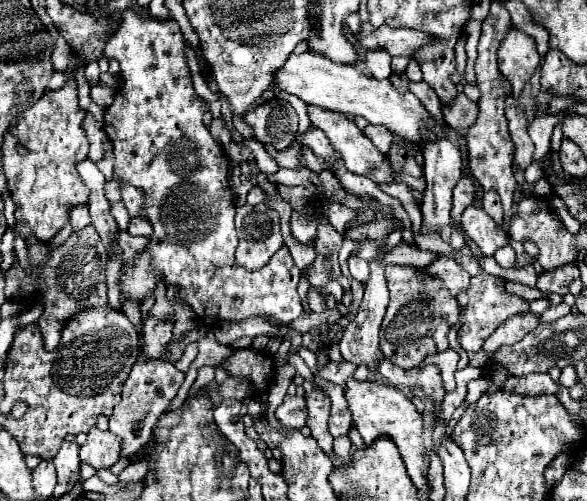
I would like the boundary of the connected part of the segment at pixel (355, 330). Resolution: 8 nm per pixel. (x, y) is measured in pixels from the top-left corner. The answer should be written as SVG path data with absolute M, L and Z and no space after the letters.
M372 258L372 260L368 260L368 264L370 264L370 278L364 284L366 290L364 290L360 310L358 310L356 318L344 328L338 346L340 346L340 354L342 354L344 360L354 362L354 364L368 364L370 372L376 372L374 364L378 364L378 360L382 360L382 350L380 350L380 344L378 344L380 324L382 324L382 318L384 318L386 306L390 302L390 296L388 296L390 292L388 292L388 284L386 284L386 276L384 276L386 266L380 262L380 258Z

